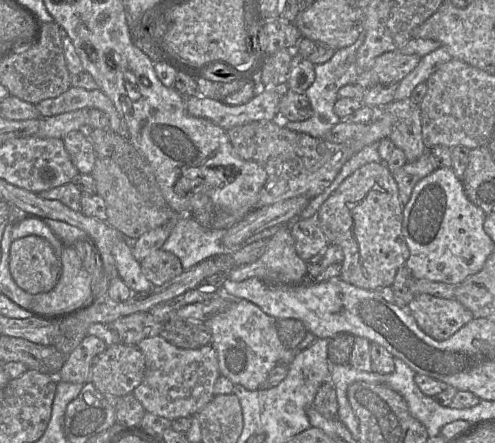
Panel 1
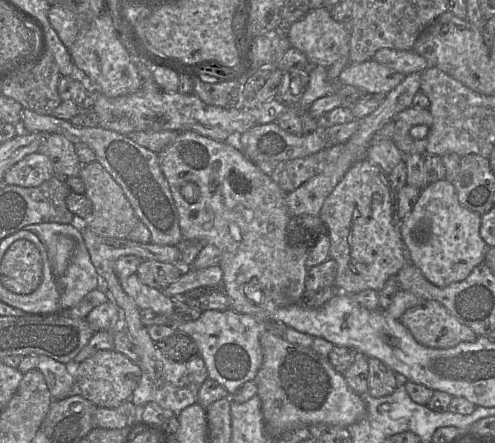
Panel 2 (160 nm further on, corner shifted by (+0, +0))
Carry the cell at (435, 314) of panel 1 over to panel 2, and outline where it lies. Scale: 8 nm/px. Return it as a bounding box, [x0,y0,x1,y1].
[399,300,478,348]

